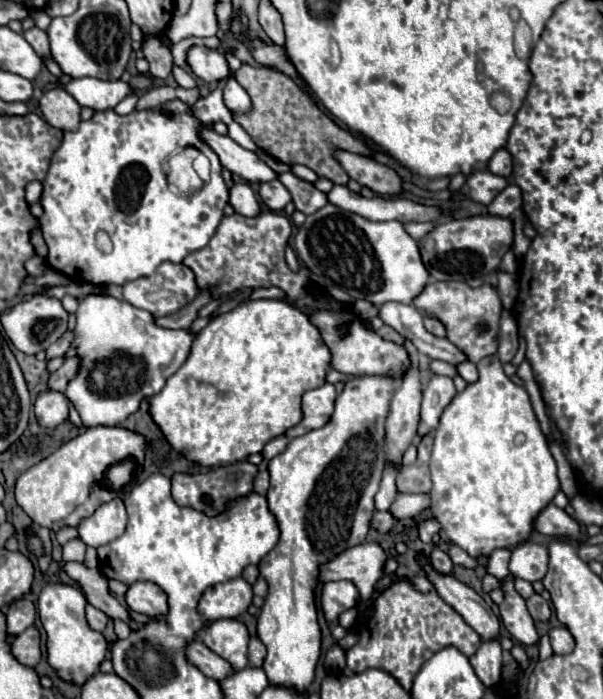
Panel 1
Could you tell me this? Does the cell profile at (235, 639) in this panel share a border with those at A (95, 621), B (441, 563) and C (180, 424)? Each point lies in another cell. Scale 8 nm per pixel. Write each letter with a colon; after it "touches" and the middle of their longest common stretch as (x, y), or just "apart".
A: apart
B: apart
C: apart

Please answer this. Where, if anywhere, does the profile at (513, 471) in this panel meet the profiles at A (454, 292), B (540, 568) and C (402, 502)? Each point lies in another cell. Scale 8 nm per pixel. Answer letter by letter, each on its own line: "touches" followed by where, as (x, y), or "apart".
A: touches (485, 357)
B: touches (519, 543)
C: touches (430, 502)

